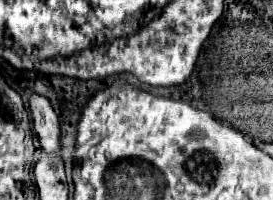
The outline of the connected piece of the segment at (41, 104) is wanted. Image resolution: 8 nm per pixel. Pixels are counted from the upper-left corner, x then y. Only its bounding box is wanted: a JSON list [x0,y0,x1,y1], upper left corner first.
[30,93,60,153]

